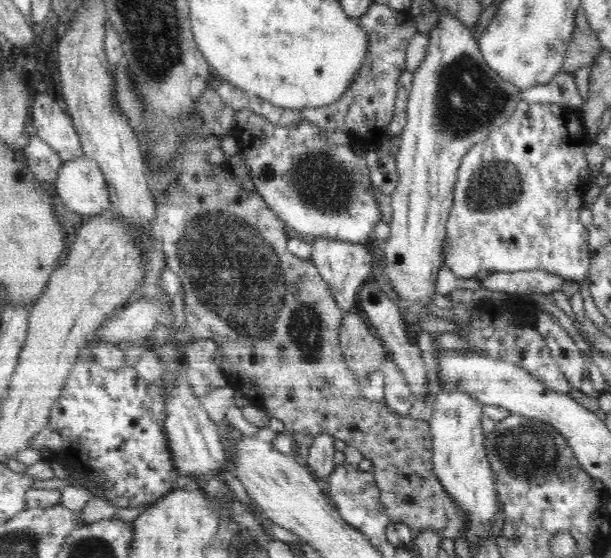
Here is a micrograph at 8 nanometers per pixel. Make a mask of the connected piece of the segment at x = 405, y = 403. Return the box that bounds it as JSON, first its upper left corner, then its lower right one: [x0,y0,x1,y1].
[381,349,418,416]

